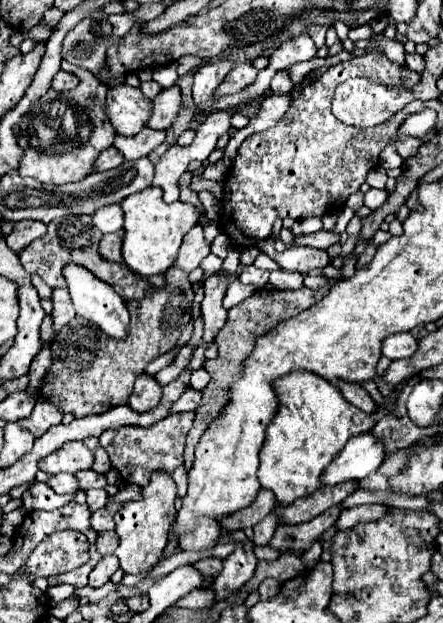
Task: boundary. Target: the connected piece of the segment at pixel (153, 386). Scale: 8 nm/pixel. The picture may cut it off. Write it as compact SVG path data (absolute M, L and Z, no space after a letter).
M141 374L135 380L135 390L129 398L129 406L135 412L147 412L161 402L161 396L163 396L163 386L155 380L155 376Z

